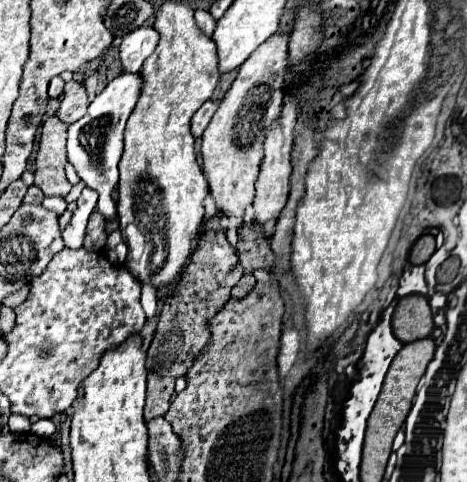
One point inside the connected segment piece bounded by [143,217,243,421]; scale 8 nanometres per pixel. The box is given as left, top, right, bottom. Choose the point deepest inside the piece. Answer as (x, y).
(214, 269)

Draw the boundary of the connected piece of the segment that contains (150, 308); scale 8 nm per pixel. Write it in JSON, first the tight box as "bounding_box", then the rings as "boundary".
{"bounding_box":[141,285,157,319],"boundary":[[[143,285],[143,293],[141,293],[141,305],[143,305],[143,311],[145,311],[147,319],[155,317],[155,307],[157,307],[157,295],[155,295],[155,287],[151,287],[151,285]]]}

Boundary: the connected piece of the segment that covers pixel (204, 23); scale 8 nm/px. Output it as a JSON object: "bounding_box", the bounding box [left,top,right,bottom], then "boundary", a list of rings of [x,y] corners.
{"bounding_box":[195,9,215,37],"boundary":[[[203,9],[195,11],[195,21],[197,21],[197,25],[199,25],[201,33],[205,33],[207,37],[211,37],[211,35],[213,35],[213,29],[215,29],[215,19],[211,17],[211,13],[209,13],[209,11],[203,11]]]}

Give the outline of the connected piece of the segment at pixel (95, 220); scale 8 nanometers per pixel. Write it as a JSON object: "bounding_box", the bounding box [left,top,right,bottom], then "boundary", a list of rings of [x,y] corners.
{"bounding_box":[83,211,105,253],"boundary":[[[93,211],[93,215],[89,217],[89,223],[87,223],[87,233],[85,233],[85,239],[83,239],[83,247],[87,249],[87,251],[95,251],[95,253],[99,253],[101,249],[103,249],[103,245],[105,245],[105,219],[97,213],[97,211]]]}

